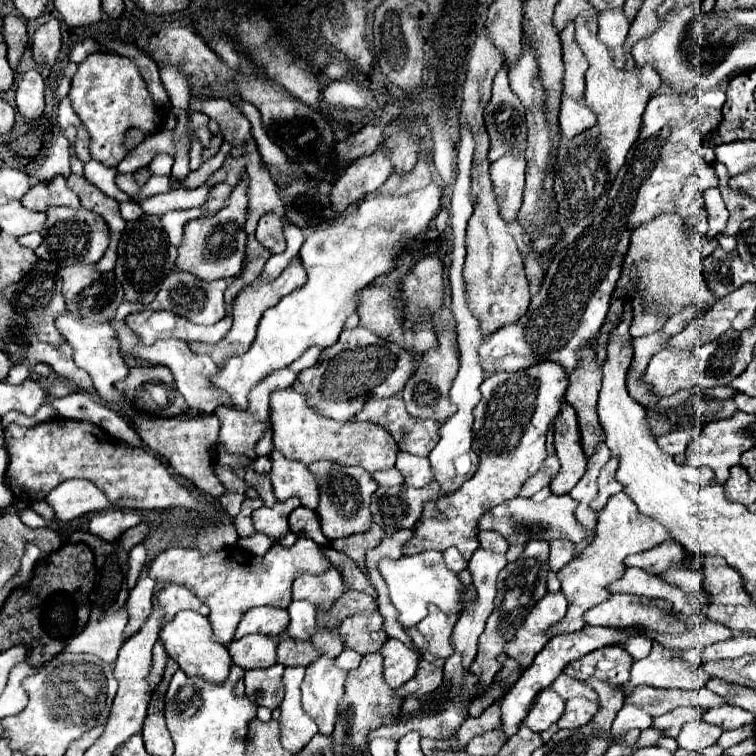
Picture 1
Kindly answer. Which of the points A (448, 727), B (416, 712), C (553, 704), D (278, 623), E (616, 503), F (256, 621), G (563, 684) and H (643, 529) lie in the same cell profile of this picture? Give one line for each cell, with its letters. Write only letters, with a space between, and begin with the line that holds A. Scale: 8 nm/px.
A B
C
D F
E H
G

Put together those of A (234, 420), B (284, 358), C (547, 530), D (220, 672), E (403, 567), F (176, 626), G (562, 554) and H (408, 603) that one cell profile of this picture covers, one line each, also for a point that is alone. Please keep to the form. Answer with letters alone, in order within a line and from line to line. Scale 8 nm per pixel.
A
B
C
D F
E H
G

